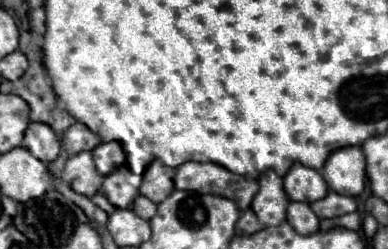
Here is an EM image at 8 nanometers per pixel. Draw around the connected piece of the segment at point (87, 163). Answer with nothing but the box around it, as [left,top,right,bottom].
[62,152,104,198]

